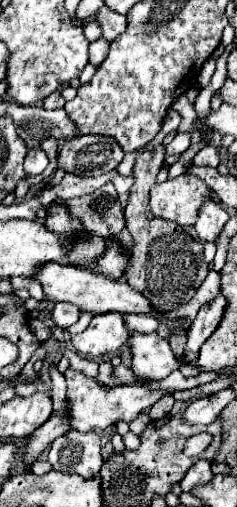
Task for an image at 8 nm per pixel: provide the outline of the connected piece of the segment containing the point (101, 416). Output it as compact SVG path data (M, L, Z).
M67 370L65 372L67 378L67 396L71 400L73 412L71 412L71 422L73 428L79 432L89 432L89 430L103 430L107 426L117 424L119 420L131 422L135 420L145 408L149 410L161 396L165 394L173 394L175 390L153 390L153 388L145 388L145 386L117 386L117 388L105 388L101 386L95 378L89 378L81 372L75 370Z

